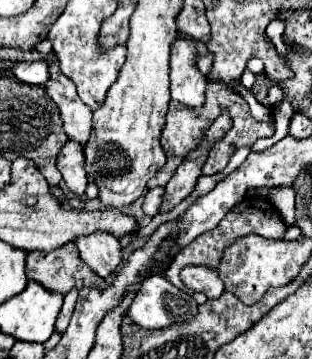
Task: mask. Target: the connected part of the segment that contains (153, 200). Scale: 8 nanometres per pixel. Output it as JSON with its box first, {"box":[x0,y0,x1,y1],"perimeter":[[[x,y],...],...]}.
{"box":[142,188,164,212],"perimeter":[[[152,188],[152,190],[148,190],[146,200],[142,204],[142,212],[158,212],[162,196],[164,196],[164,188]]]}

